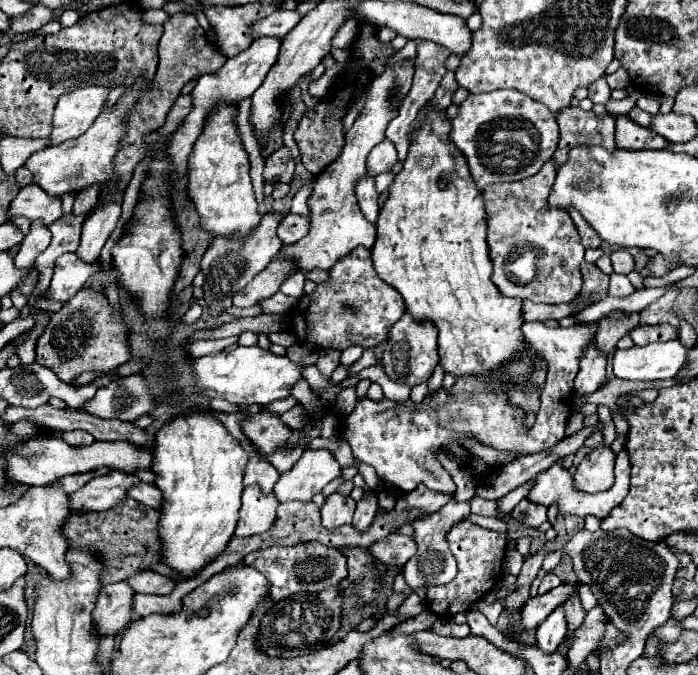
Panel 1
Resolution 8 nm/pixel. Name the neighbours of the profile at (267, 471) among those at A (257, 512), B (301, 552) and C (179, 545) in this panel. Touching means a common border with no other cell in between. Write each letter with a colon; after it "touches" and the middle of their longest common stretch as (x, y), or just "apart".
A: touches (259, 488)
B: apart
C: touches (243, 473)

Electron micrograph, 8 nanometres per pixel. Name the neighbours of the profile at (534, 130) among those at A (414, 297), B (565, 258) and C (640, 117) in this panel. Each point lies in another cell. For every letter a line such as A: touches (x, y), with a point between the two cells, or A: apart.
A: touches (464, 157)
B: touches (519, 179)
C: apart

